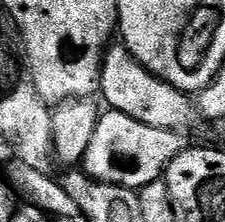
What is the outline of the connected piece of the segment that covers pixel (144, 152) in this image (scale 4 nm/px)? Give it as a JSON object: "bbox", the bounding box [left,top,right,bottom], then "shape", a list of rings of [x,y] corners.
{"bbox":[81,110,184,190],"shape":[[[107,110],[100,115],[93,142],[89,142],[89,150],[81,164],[96,182],[121,184],[138,190],[156,183],[166,173],[168,164],[183,153],[183,139],[184,133],[157,130],[153,126],[145,126],[145,122],[137,122],[137,118],[129,118],[129,114]]]}

